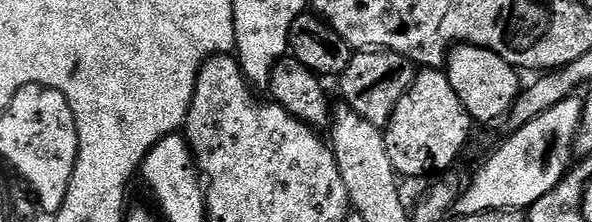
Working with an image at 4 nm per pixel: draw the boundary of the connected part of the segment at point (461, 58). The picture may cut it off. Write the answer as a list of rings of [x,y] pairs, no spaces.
[[[455,44],[451,47],[445,66],[448,82],[456,90],[456,98],[466,107],[471,121],[490,124],[493,120],[509,117],[520,91],[518,84],[519,69],[513,68],[500,54],[475,44]]]

